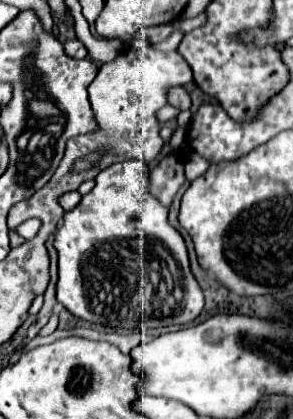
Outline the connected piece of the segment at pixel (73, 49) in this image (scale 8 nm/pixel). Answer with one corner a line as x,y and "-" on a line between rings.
77,38
65,40
65,42
63,42
63,48
65,48
67,56
71,56
71,58
85,58
85,56
87,56
87,48
85,48

